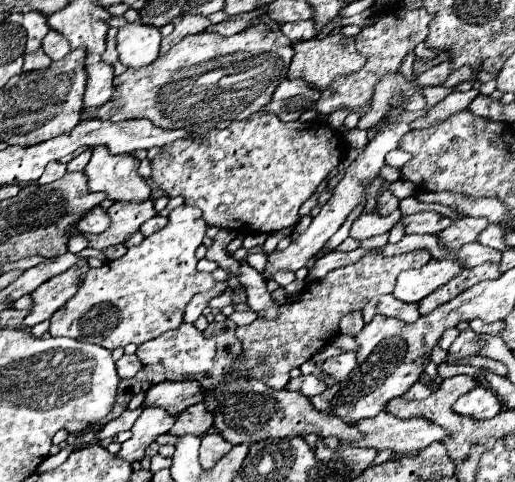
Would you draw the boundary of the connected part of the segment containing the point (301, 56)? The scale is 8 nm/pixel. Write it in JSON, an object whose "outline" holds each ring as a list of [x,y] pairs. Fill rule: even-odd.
{"outline":[[[327,35],[325,39],[301,39],[293,43],[295,55],[289,65],[287,79],[305,79],[313,89],[325,91],[337,77],[349,75],[359,71],[365,65],[365,57],[355,49],[355,39],[353,37],[343,37],[343,35]]]}

